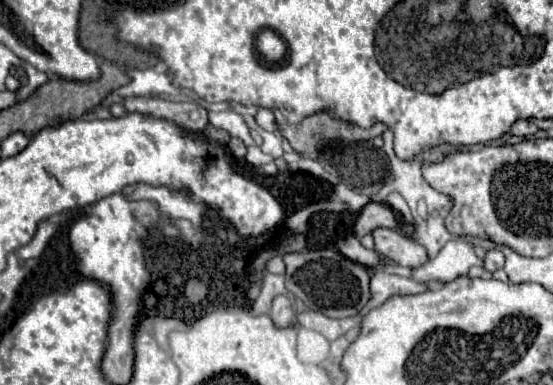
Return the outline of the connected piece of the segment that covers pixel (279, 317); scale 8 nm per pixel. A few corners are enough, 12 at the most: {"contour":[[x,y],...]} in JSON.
{"contour":[[275,296],[271,318],[277,326],[295,322],[295,310],[287,296]]}

